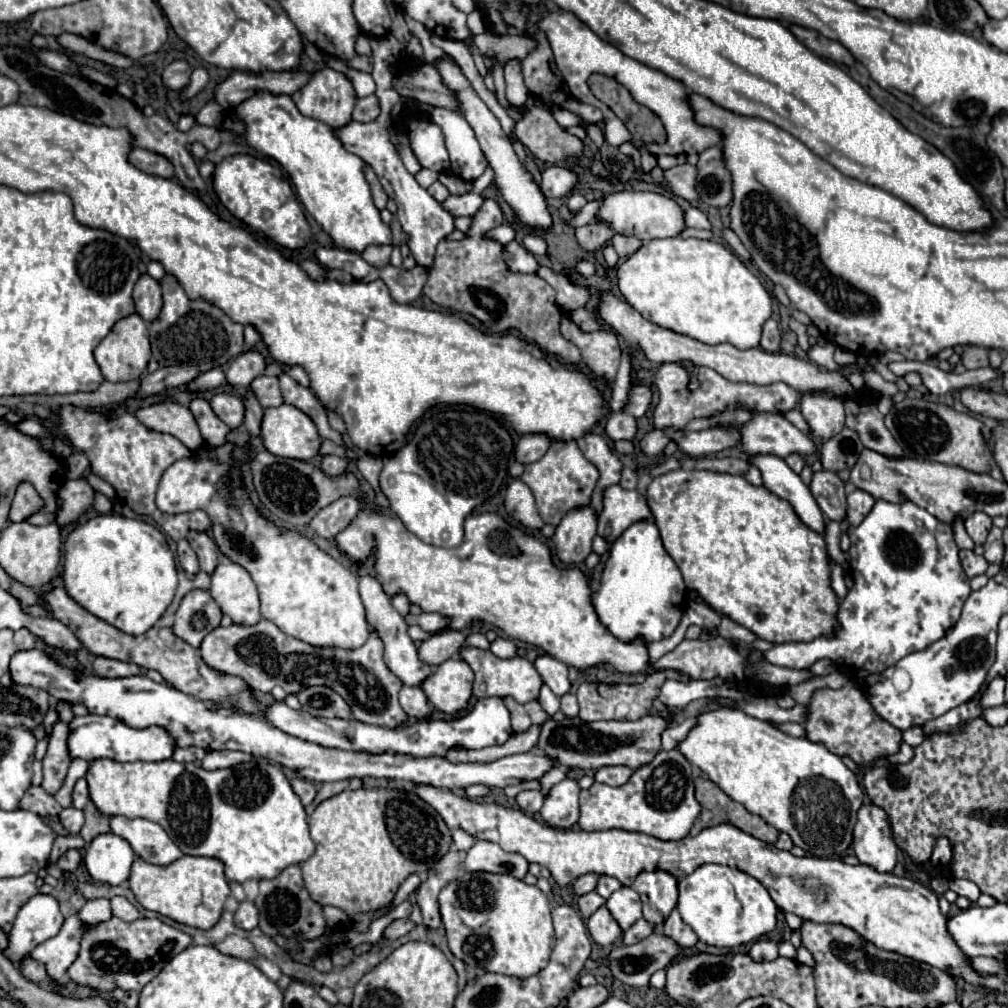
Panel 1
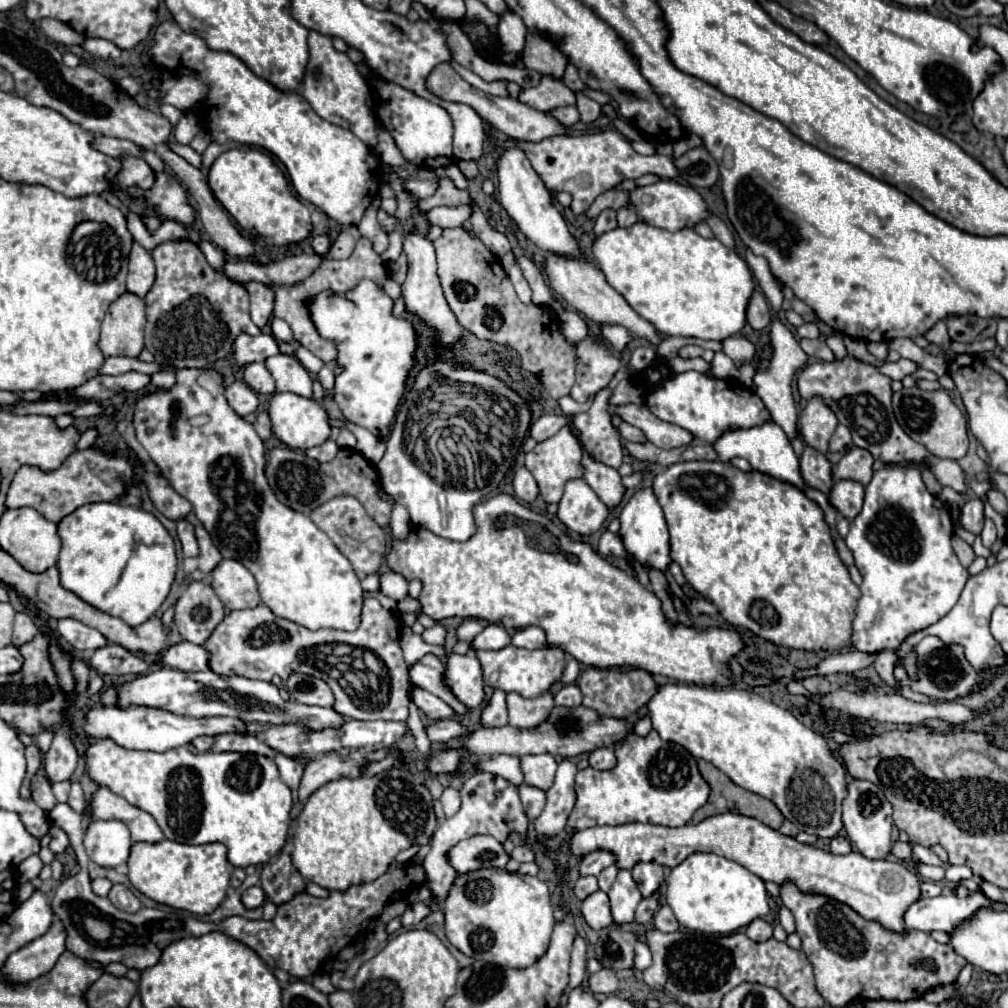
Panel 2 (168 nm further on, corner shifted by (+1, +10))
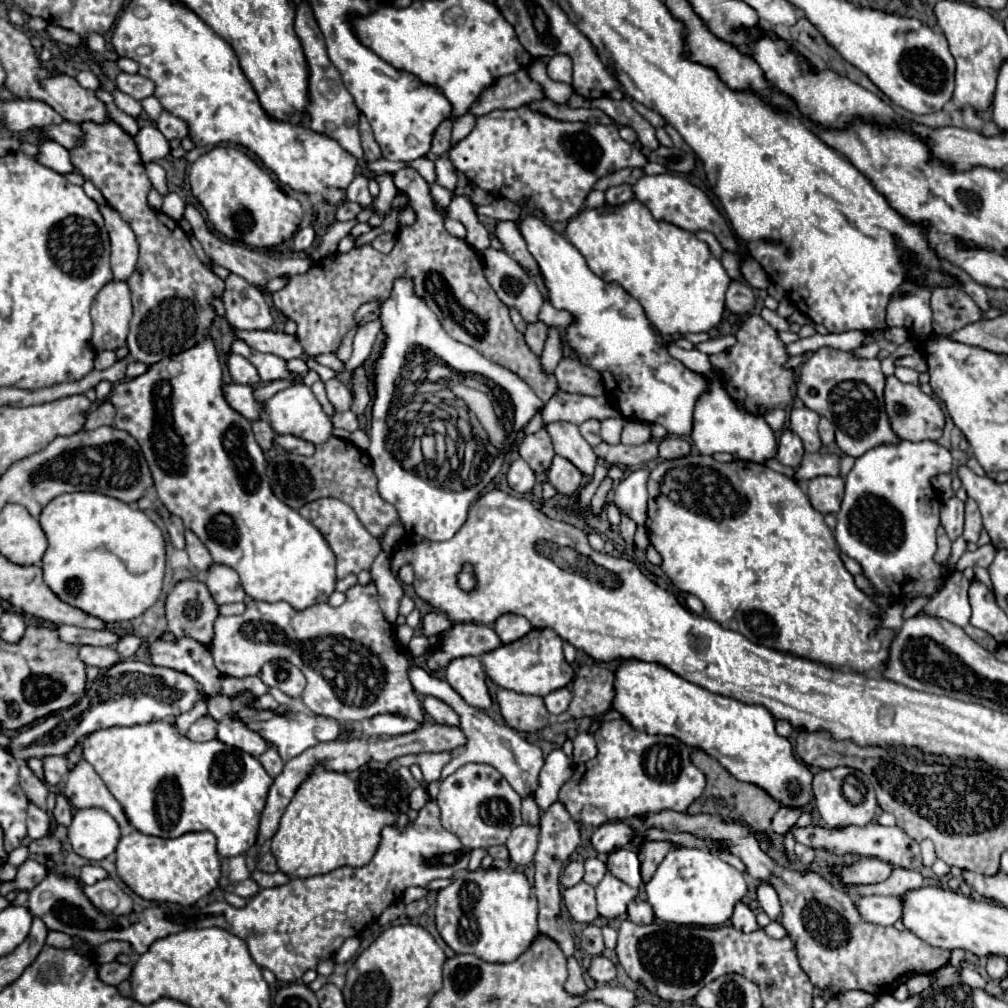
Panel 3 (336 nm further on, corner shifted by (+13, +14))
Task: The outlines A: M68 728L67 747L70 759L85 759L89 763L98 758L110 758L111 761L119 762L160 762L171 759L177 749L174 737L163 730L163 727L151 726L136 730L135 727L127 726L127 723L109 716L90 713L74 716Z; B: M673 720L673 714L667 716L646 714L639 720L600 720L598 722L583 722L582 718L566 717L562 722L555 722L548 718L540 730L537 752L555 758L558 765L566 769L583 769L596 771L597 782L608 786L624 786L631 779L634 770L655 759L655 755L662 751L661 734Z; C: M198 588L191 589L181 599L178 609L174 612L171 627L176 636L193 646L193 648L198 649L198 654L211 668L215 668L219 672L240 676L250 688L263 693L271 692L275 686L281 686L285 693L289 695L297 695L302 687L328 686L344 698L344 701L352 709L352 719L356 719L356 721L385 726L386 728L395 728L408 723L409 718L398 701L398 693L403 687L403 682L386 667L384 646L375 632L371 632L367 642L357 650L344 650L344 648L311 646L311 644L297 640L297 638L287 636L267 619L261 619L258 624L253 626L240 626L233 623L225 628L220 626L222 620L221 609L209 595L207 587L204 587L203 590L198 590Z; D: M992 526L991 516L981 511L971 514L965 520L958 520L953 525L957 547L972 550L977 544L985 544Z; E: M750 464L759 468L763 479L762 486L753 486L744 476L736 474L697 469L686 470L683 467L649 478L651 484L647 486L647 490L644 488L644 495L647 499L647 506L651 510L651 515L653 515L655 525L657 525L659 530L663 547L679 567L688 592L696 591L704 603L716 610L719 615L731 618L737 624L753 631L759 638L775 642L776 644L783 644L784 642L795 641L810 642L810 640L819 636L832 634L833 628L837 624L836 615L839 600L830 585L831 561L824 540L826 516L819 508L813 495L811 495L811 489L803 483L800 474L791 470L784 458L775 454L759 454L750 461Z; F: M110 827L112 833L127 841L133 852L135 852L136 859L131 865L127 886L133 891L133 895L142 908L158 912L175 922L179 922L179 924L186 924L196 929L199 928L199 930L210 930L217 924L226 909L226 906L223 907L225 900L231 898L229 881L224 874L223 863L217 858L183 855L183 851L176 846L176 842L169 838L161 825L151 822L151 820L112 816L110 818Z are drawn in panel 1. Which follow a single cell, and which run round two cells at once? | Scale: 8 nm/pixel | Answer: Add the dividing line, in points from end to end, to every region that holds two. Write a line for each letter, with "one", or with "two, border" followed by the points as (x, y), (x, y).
A: one
B: two, border (595, 770), (605, 765), (615, 764), (627, 765), (633, 770)
C: two, border (219, 626), (215, 627), (200, 642), (198, 648)
D: two, border (963, 520), (963, 526), (967, 535), (976, 544)
E: two, border (762, 486), (782, 497), (807, 526), (823, 535)
F: two, border (183, 855), (166, 864), (149, 863), (138, 856), (136, 857)

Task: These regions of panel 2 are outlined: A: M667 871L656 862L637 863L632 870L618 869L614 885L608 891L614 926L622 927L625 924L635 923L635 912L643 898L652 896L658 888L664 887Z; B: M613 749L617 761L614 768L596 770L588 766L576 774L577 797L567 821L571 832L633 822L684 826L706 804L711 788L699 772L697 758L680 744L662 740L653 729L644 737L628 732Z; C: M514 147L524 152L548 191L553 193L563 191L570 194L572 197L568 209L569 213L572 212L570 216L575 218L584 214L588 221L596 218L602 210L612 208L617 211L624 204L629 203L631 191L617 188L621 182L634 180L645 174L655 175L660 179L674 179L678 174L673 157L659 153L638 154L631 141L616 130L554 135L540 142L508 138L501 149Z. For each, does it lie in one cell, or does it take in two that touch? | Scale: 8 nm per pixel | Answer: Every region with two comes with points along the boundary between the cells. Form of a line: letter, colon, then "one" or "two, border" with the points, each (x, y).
A: two, border (631, 870), (632, 879), (643, 897)
B: one
C: two, border (616, 187), (603, 191), (592, 202), (585, 215)

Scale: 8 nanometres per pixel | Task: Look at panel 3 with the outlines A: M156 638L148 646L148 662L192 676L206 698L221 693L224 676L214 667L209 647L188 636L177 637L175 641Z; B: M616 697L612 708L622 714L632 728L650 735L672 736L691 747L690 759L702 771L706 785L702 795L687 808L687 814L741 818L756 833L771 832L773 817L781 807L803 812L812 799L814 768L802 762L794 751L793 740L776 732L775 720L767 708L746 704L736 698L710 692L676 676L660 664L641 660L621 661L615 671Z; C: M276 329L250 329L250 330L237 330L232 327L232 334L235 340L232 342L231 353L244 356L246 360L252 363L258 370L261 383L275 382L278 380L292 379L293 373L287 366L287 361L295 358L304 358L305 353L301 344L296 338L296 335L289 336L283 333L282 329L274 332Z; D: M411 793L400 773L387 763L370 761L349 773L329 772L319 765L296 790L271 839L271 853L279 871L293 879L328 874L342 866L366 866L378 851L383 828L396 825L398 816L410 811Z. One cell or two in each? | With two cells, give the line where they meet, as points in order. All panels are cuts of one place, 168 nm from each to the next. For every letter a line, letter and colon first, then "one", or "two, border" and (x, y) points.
A: one
B: two, border (691, 749), (699, 748), (711, 755), (738, 780), (758, 785), (781, 806)
C: two, border (235, 340), (240, 339), (259, 351), (273, 353), (287, 360)
D: one

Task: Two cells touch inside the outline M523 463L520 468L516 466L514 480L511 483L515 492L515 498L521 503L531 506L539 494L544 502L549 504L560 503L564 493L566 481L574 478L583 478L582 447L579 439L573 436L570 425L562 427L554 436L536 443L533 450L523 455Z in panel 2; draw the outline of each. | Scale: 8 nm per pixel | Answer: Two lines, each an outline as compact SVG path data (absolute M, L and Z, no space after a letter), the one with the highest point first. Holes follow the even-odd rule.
M570 425L562 427L554 436L536 443L533 450L523 455L523 463L538 483L539 494L544 502L549 504L560 503L564 493L566 481L574 478L583 478L582 447L579 439L573 436Z
M524 463L520 464L520 468L516 466L514 470L514 480L511 483L515 492L514 497L519 499L521 503L531 506L531 503L534 503L539 495L538 483Z

